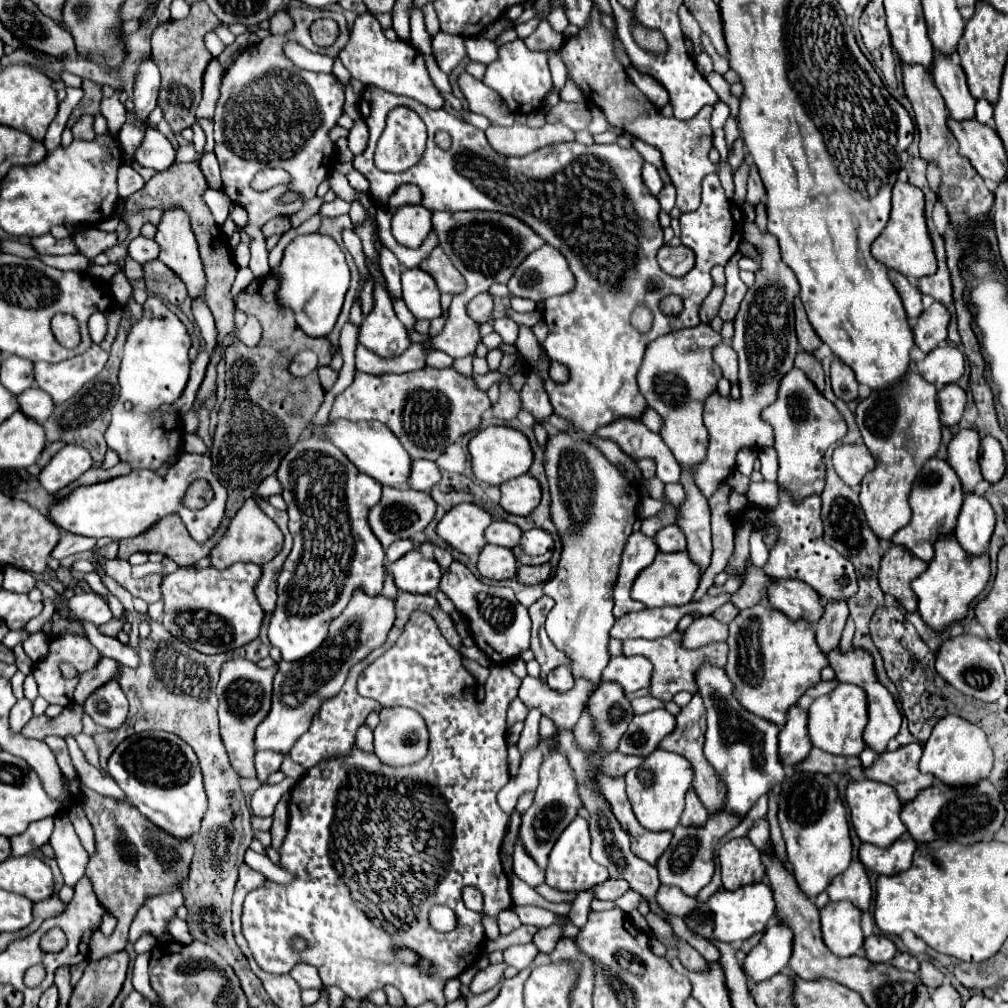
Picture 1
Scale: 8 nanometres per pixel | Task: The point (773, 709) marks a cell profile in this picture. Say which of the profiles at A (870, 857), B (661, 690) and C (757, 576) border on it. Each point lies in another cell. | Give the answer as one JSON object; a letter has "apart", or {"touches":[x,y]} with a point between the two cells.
{"A":"apart","B":{"touches":[727,653]},"C":{"touches":[750,606]}}

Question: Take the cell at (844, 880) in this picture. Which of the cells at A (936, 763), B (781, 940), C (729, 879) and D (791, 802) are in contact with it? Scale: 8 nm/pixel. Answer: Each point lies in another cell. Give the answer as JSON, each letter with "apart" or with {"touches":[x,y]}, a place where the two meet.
{"A":"apart","B":"apart","C":"apart","D":{"touches":[837,875]}}

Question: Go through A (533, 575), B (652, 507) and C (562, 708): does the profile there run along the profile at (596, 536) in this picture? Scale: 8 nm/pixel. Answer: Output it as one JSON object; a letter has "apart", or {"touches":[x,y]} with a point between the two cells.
{"A":{"touches":[549,579]},"B":{"touches":[637,507]},"C":{"touches":[587,679]}}

